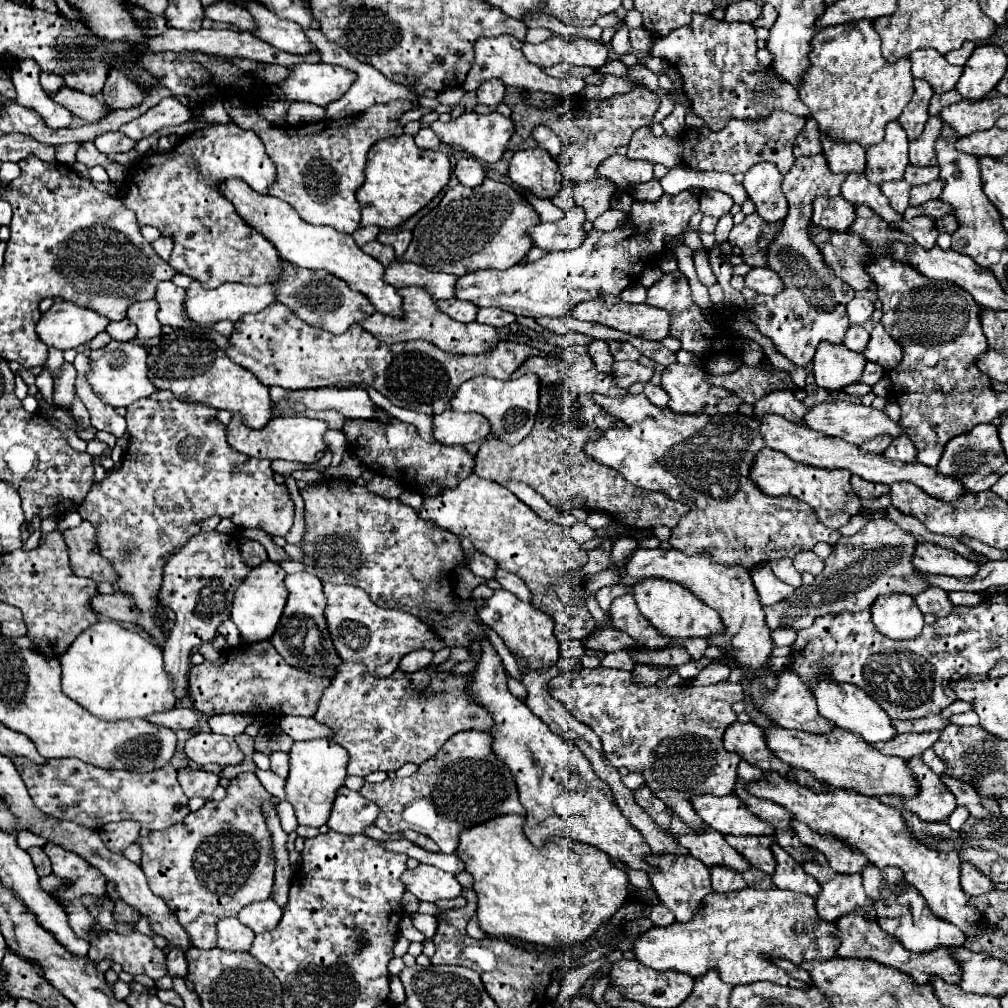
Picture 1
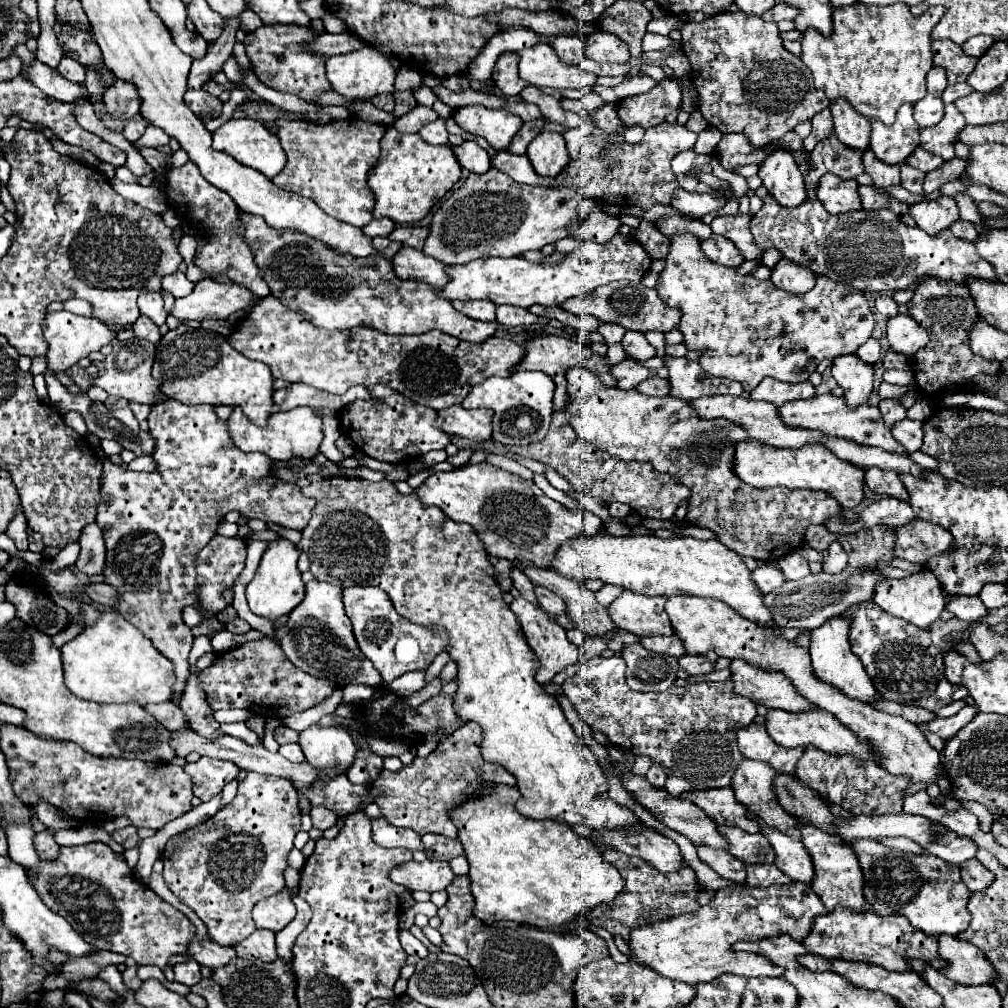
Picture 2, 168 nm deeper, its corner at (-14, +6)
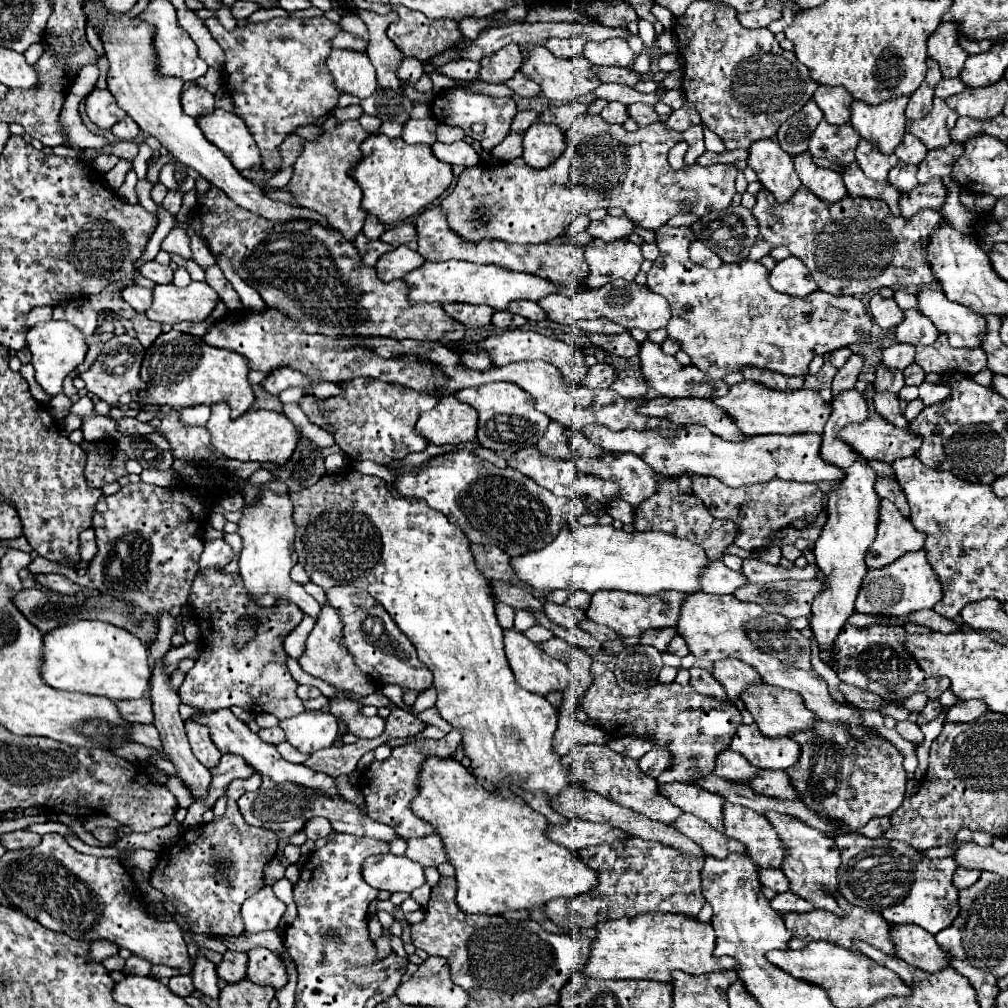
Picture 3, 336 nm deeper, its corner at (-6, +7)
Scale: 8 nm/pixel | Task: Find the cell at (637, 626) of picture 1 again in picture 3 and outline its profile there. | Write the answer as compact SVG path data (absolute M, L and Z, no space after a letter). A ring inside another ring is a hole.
M598 591L592 595L592 603L586 611L588 619L600 625L612 627L620 635L642 635L648 629L662 629L662 627L676 627L680 607L686 601L684 593L678 591L664 591L656 597L636 595L636 593L620 593L620 591Z

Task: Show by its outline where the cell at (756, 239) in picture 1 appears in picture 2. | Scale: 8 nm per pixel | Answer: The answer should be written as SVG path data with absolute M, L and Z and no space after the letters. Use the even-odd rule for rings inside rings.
M768 194L760 212L752 216L750 230L762 252L776 248L782 258L806 266L812 272L836 278L836 282L850 282L864 292L908 288L924 276L954 280L958 284L964 284L968 278L998 282L994 266L984 258L978 258L972 242L954 238L950 230L944 230L934 238L920 228L906 226L890 210L878 210L874 214L860 210L832 216L820 200L806 200L796 208L784 208Z

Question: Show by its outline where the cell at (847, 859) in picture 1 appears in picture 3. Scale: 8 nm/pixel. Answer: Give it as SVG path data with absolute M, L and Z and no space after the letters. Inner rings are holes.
M760 769L756 777L748 783L756 793L762 793L766 797L776 799L794 799L794 789L790 789L790 781L786 777L786 771L778 769Z

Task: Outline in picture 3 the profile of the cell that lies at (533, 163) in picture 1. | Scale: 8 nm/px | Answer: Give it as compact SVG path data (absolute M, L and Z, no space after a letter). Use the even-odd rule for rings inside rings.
M532 123L524 133L524 161L530 167L544 169L554 163L566 149L566 135L558 125Z

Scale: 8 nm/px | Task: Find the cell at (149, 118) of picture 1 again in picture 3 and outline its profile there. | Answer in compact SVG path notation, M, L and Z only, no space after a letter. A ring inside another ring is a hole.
M190 85L182 93L182 109L194 119L198 119L206 113L212 113L214 111L214 95L198 85Z

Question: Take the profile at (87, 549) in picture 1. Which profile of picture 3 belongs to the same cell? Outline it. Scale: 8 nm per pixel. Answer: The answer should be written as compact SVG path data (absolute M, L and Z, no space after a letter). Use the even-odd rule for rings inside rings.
M86 529L80 533L80 557L82 557L82 561L92 561L94 553L96 553L94 529Z

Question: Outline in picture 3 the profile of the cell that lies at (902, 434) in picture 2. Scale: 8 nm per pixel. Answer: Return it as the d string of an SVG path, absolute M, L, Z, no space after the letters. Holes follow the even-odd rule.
M876 391L874 393L874 407L876 411L886 419L890 421L892 425L900 427L900 429L908 429L908 421L904 419L902 415L902 409L900 409L900 399L898 395L890 393L890 391Z

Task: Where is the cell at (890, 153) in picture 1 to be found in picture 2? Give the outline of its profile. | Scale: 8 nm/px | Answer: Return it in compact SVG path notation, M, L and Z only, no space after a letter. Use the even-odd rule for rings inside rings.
M902 106L892 126L882 126L882 122L872 122L870 150L884 164L890 166L904 164L906 158L918 146L920 146L920 126L914 120L912 106Z

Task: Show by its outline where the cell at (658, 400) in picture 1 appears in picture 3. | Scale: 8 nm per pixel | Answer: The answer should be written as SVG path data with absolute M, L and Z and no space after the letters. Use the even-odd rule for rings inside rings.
M624 377L624 379L616 379L610 385L612 391L616 391L620 397L624 399L638 399L644 397L648 391L648 385L644 379L636 379L636 377Z

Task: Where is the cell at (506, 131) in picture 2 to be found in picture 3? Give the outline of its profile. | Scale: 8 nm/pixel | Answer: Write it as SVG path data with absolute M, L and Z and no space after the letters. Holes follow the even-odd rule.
M454 87L454 89L446 89L438 95L434 95L434 99L430 101L430 115L438 121L438 123L446 123L446 125L456 125L462 127L466 131L466 135L470 135L474 141L478 141L482 145L484 151L490 151L492 147L496 147L510 131L512 119L516 115L516 103L512 97L488 97L482 93L472 93L470 89L462 89L462 87ZM474 123L482 123L486 127L486 131L482 135L476 135L470 127Z

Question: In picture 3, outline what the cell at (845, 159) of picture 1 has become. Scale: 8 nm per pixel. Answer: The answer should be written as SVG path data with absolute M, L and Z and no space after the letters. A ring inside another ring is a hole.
M820 85L814 93L814 101L824 113L824 119L832 125L842 125L850 121L850 101L852 95L842 87Z

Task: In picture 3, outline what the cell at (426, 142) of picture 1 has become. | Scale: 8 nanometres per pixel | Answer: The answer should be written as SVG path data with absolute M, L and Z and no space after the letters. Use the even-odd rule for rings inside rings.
M410 119L400 135L406 143L436 143L436 121L434 119Z

